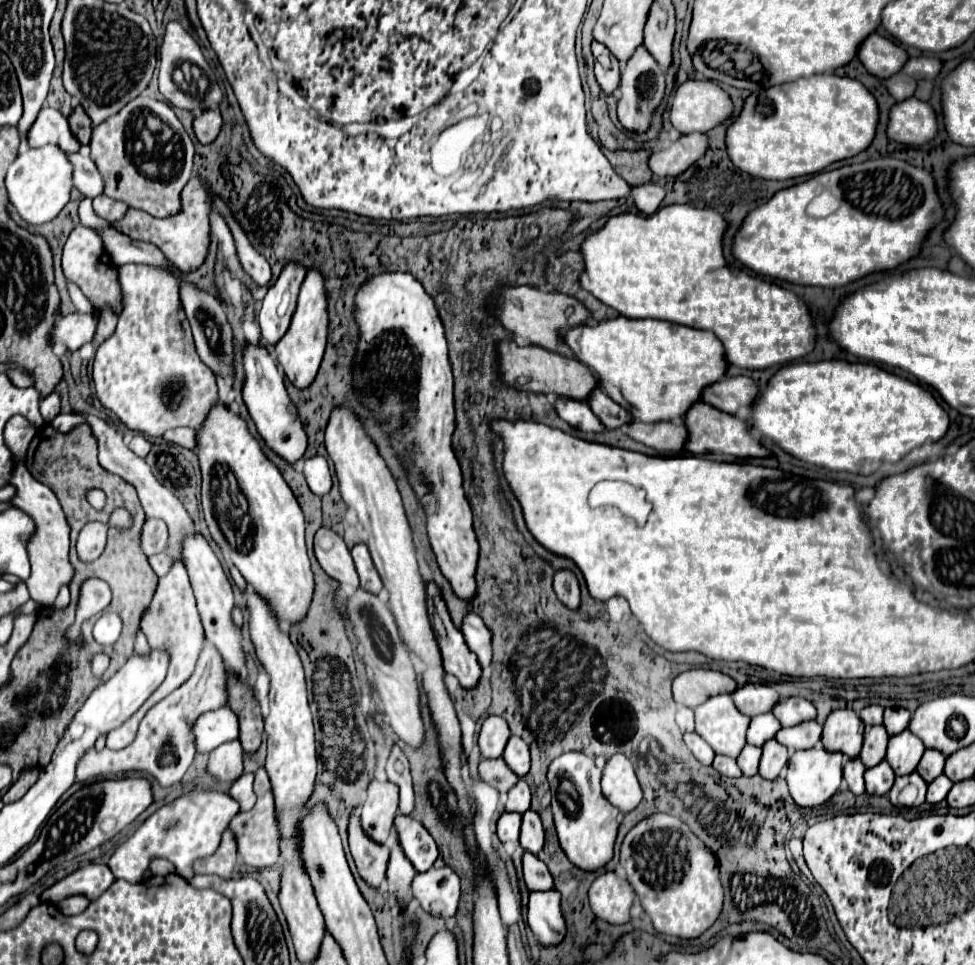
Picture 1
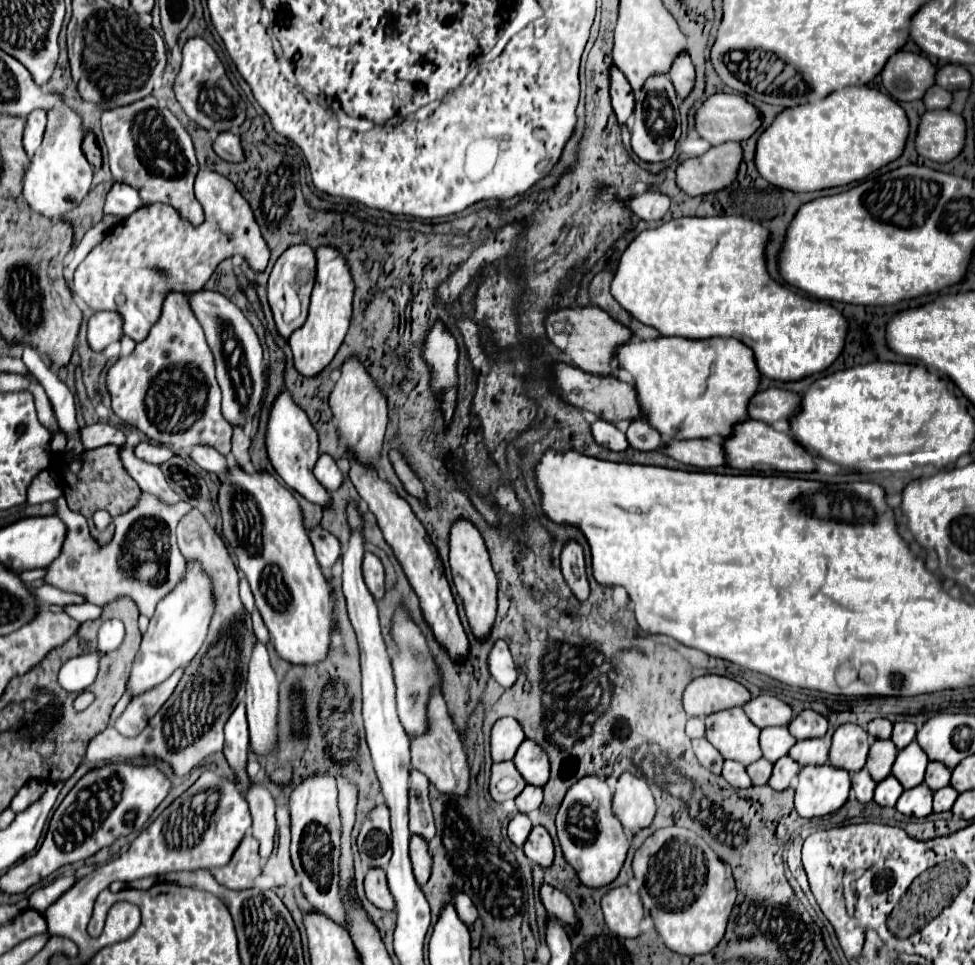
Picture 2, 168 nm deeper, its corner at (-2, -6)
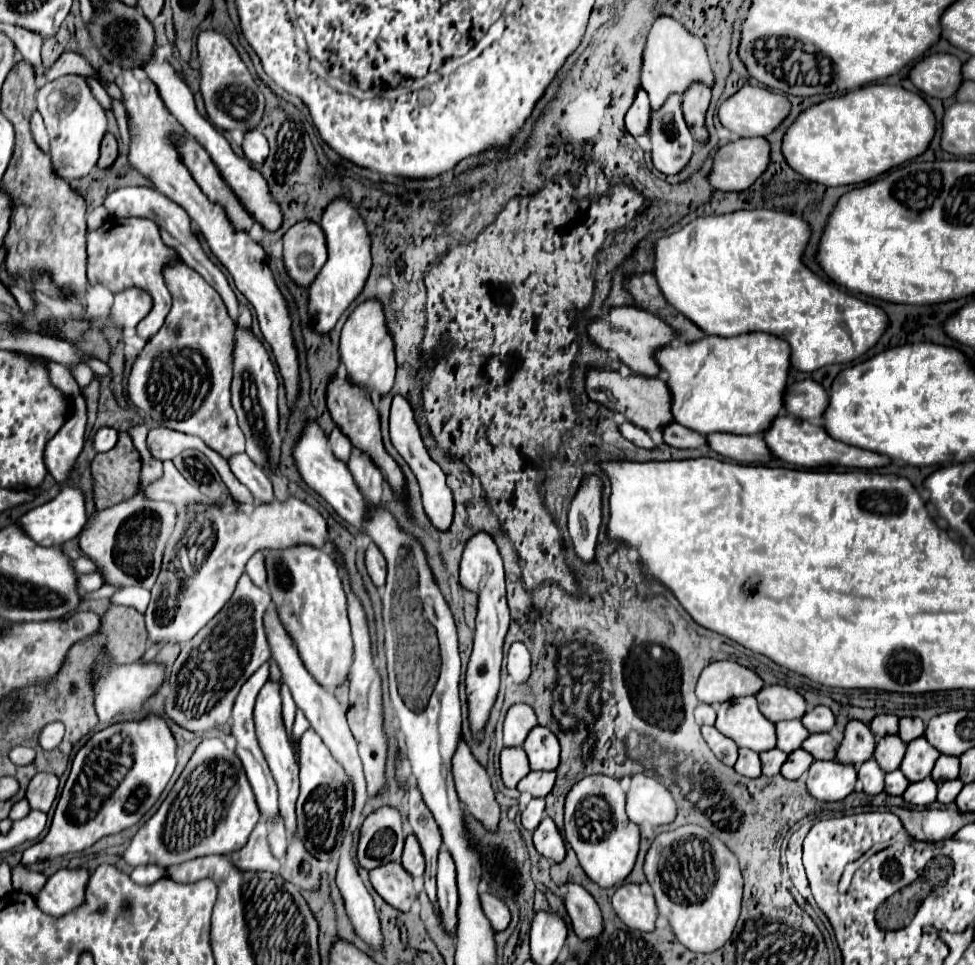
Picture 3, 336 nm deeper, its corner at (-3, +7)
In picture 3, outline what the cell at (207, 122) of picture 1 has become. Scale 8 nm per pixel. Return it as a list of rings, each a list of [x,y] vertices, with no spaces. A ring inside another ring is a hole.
[[[250,130],[244,136],[244,154],[250,162],[254,164],[262,164],[268,158],[268,140],[264,134],[260,134],[260,130]]]

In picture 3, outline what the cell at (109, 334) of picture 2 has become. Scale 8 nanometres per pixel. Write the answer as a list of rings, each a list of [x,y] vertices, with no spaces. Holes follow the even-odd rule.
[[[126,288],[114,294],[112,320],[118,328],[134,328],[150,312],[152,298],[144,290]]]

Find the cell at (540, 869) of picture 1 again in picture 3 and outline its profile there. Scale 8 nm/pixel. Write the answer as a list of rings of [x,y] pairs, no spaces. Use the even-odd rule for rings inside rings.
[[[568,884],[566,910],[578,938],[588,940],[602,934],[602,912],[592,894],[588,894],[580,884]]]

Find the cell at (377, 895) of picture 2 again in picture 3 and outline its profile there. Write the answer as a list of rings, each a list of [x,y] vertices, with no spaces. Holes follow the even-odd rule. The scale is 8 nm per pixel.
[[[390,862],[386,866],[370,870],[370,882],[374,890],[396,910],[408,912],[418,898],[412,876],[398,862]]]

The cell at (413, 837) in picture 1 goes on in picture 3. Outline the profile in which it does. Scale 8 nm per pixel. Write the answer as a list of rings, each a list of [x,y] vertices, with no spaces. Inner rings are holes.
[[[412,834],[406,838],[406,846],[404,846],[404,854],[402,854],[402,866],[414,878],[420,878],[424,874],[424,856],[422,856],[422,850],[418,846],[416,836],[412,836]]]

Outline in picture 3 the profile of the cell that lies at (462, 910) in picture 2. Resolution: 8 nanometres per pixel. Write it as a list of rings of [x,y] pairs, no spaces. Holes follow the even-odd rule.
[[[480,894],[480,900],[482,900],[484,914],[490,918],[490,922],[494,926],[494,932],[506,930],[508,924],[510,924],[510,908],[508,908],[508,904],[502,902],[494,894]]]

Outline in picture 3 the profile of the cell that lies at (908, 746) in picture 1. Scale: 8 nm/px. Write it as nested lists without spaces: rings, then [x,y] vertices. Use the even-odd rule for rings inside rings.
[[[916,738],[908,744],[908,750],[906,750],[906,756],[902,760],[900,770],[904,772],[904,776],[910,782],[924,780],[930,776],[938,756],[940,756],[940,752],[934,746],[930,746],[926,742],[926,738]]]

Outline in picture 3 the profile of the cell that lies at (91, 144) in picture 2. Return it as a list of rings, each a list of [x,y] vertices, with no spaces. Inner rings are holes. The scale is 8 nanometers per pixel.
[[[108,132],[102,140],[102,146],[100,146],[100,158],[98,158],[98,168],[110,168],[114,164],[118,156],[118,142],[116,138]]]

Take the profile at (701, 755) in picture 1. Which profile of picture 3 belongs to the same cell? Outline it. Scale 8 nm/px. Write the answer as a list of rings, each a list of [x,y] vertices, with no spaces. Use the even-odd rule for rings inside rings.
[[[702,726],[702,736],[720,762],[724,762],[726,766],[734,766],[734,762],[738,760],[738,746],[732,738],[726,738],[714,726]]]

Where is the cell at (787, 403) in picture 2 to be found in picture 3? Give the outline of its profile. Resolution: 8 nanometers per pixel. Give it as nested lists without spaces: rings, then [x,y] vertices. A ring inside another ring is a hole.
[[[802,380],[790,384],[784,400],[786,400],[786,412],[802,420],[822,418],[822,410],[826,408],[826,402],[830,402],[828,390],[814,380]]]

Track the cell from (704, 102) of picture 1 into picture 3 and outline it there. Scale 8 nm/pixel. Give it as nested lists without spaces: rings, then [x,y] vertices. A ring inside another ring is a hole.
[[[744,86],[732,98],[722,102],[718,116],[720,116],[722,126],[730,128],[738,138],[750,138],[750,136],[772,134],[790,114],[790,108],[792,108],[790,100],[782,94],[774,94],[762,86]]]

